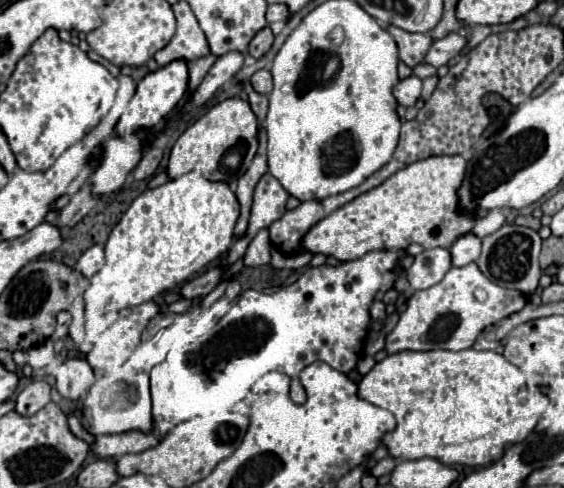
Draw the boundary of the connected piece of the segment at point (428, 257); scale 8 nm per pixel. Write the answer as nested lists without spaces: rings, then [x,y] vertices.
[[[431,248],[423,250],[415,256],[411,268],[407,270],[407,278],[413,290],[425,290],[433,284],[441,282],[447,270],[451,268],[451,256],[445,248]]]

